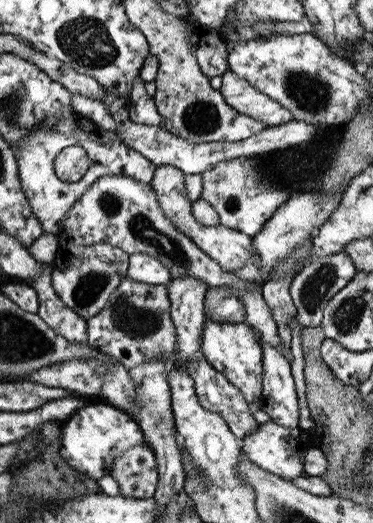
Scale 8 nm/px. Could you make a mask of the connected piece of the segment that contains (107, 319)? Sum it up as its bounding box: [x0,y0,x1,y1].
[85,277,176,370]

